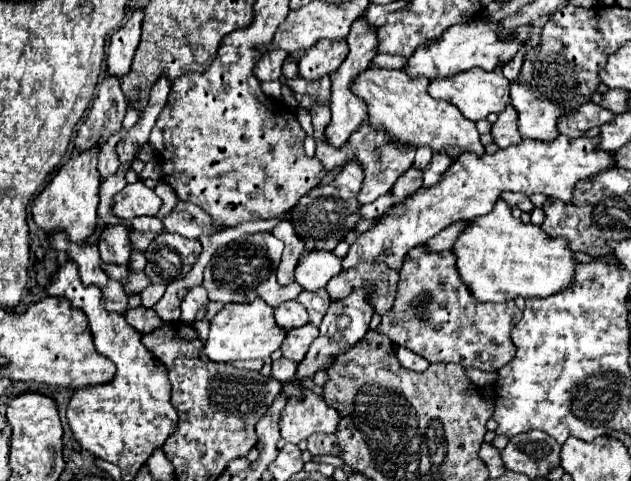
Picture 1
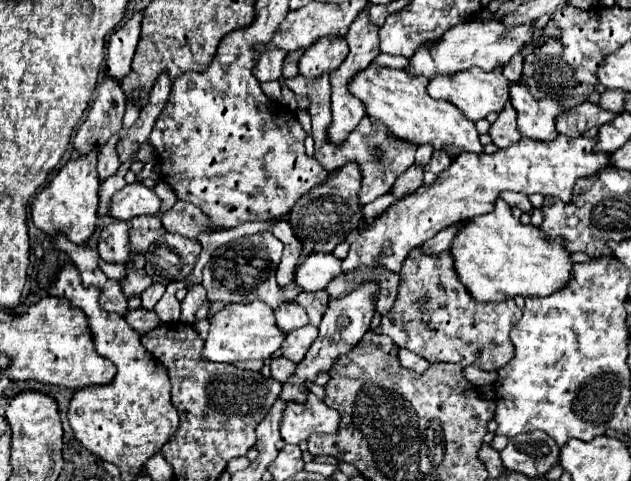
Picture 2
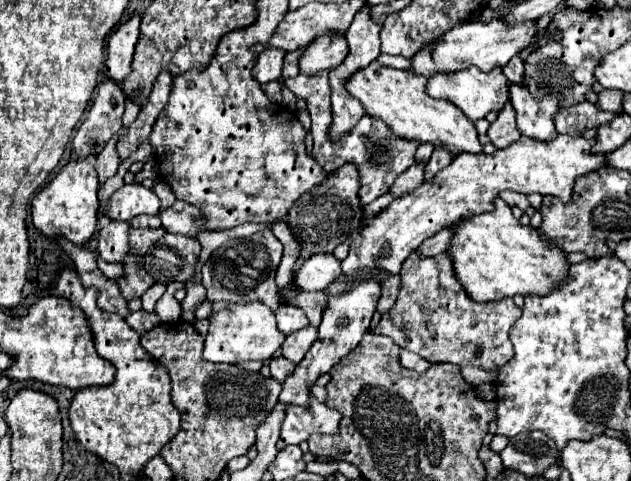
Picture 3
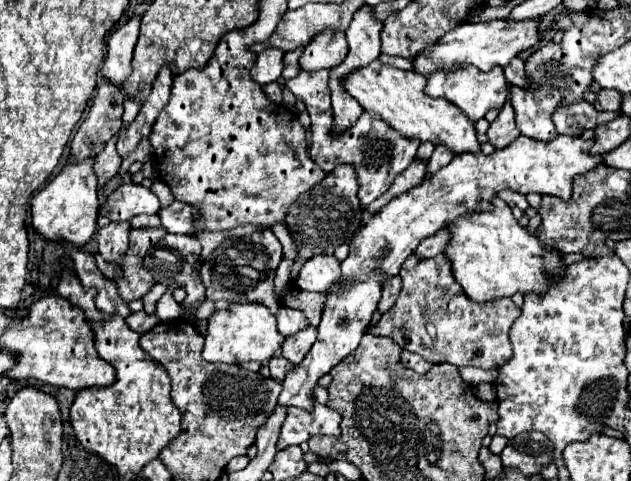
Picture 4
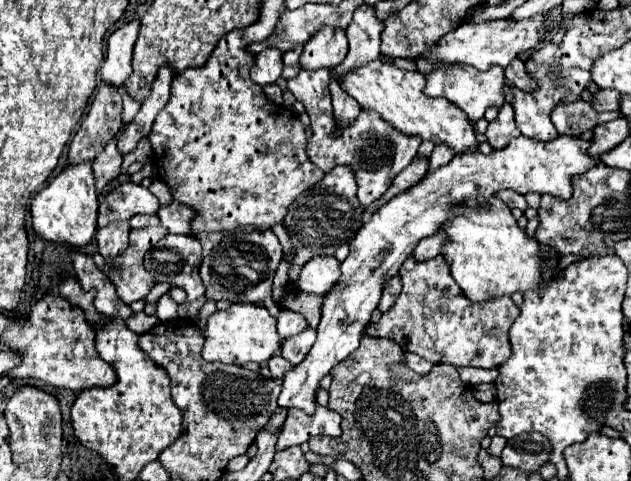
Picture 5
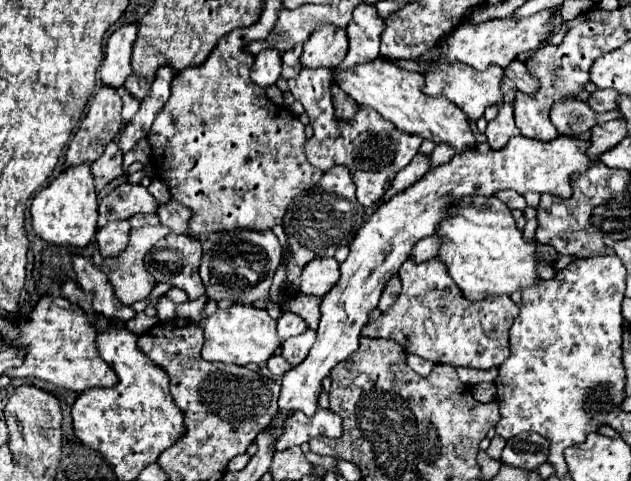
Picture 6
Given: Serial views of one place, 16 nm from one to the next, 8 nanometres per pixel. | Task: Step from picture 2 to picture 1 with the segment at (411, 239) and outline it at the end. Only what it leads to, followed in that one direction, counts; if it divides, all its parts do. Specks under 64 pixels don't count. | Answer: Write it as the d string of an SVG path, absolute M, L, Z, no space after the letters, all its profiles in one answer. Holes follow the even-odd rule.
M560 134L552 142L522 138L520 144L498 150L496 154L460 154L442 174L438 184L420 188L414 196L392 206L370 230L358 234L348 256L342 260L342 270L350 270L362 262L382 262L398 272L410 248L424 244L458 220L472 220L492 212L496 200L506 190L522 192L526 196L544 194L560 198L568 204L572 202L572 192L578 180L596 176L598 172L614 166L612 154L596 150L596 144L598 138L570 138Z

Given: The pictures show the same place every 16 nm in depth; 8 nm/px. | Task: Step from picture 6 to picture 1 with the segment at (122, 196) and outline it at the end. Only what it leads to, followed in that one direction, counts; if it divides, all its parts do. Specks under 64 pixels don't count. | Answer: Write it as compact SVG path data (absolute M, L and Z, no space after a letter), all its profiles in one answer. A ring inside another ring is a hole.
M134 182L114 194L112 214L122 220L132 220L136 216L156 216L160 206L162 200L150 188L142 182Z

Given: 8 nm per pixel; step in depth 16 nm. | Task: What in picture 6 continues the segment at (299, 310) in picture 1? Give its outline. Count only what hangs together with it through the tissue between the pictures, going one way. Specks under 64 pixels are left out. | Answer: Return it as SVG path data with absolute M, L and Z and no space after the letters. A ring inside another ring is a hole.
M282 312L282 316L278 318L278 336L282 340L288 340L292 336L298 336L300 332L306 332L304 328L308 328L308 326L306 326L306 322L298 314Z

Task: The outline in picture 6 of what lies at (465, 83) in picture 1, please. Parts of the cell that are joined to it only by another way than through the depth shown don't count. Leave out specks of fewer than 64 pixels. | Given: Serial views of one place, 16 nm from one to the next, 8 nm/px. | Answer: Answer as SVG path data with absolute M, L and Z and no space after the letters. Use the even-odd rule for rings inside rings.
M436 60L432 68L424 74L424 92L432 96L446 96L450 102L454 102L460 110L466 112L470 120L478 120L484 116L484 110L492 104L502 104L502 94L500 94L500 80L502 80L502 68L500 66L490 66L484 72L478 72L470 68L468 64L462 62L448 62L448 60Z

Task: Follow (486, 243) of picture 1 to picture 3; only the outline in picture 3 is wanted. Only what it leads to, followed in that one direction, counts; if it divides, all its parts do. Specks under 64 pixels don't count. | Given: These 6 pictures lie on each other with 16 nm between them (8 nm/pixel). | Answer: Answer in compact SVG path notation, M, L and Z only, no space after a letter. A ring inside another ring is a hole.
M500 198L494 202L492 212L456 220L450 228L452 242L446 248L446 254L452 260L452 268L460 284L476 302L502 300L504 296L512 298L514 294L544 296L566 280L570 268L566 264L566 254L556 244L550 246L540 240L538 230L520 226L520 222L512 216L510 206Z

